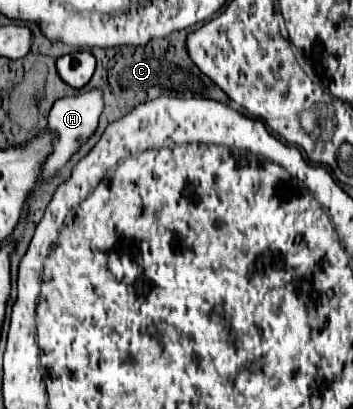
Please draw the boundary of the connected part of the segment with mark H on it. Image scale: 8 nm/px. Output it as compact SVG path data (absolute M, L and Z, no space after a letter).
M98 89L86 93L86 95L74 95L74 97L64 97L64 99L58 99L52 109L50 109L50 115L48 115L48 129L54 131L58 137L52 141L52 153L46 157L44 161L44 167L42 167L42 173L44 173L44 179L56 175L56 171L70 159L72 153L78 151L80 147L80 141L88 141L92 137L92 133L96 131L98 127L98 117L102 113L102 93Z

